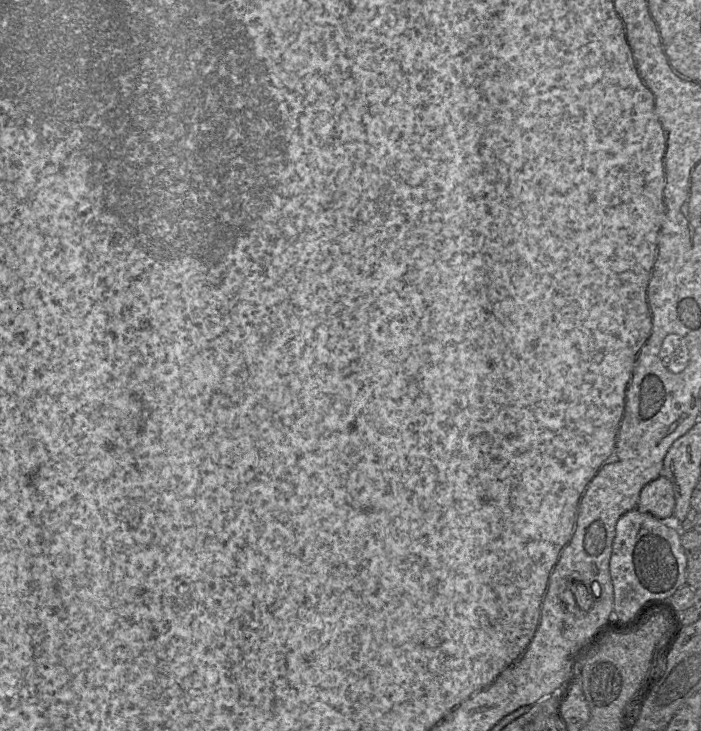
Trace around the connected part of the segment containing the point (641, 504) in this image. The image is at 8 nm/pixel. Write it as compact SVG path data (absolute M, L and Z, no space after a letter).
M660 475L642 488L636 509L661 520L671 520L674 507L673 486L666 477Z

